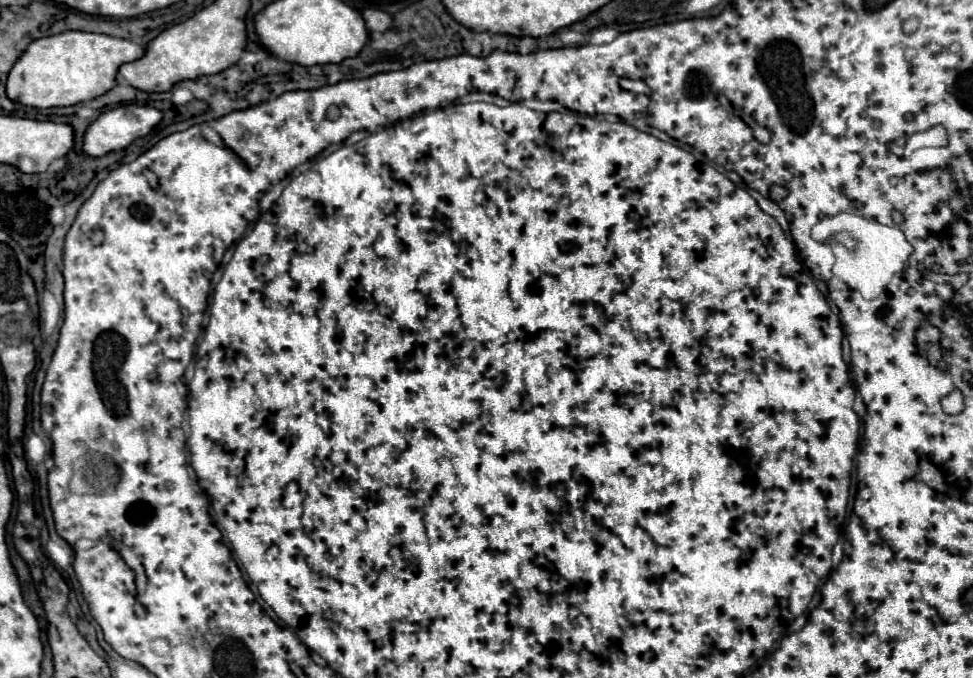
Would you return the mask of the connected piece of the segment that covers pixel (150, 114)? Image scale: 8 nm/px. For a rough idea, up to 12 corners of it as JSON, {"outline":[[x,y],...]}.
{"outline":[[133,103],[105,111],[83,139],[103,157],[123,151],[163,121],[155,107]]}

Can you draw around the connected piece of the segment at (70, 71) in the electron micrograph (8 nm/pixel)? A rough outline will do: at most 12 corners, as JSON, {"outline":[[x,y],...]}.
{"outline":[[65,31],[33,41],[7,95],[67,107],[111,91],[129,39]]}

